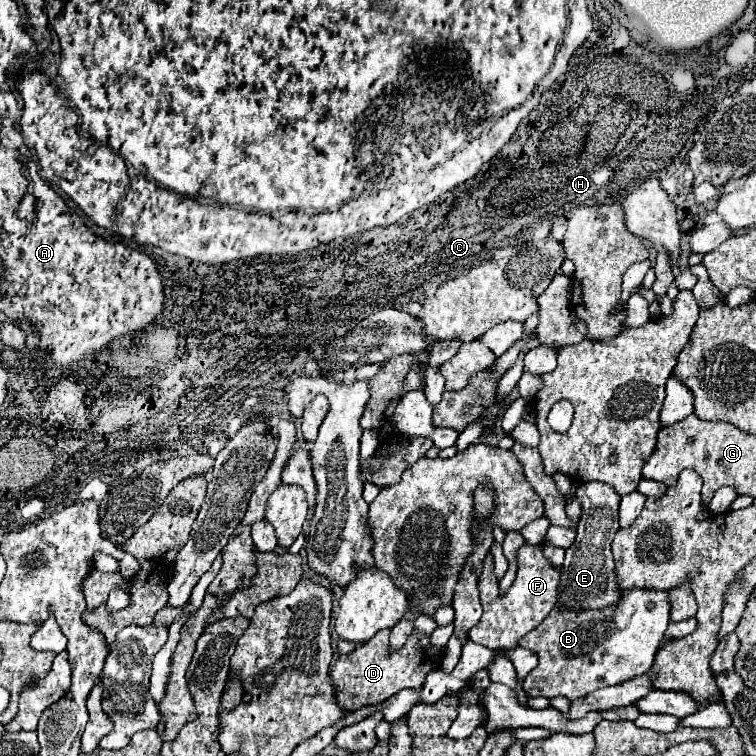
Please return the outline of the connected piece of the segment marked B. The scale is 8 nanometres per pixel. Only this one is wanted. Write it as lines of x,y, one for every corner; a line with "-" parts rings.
620,589
618,603
606,609
572,611
556,605
554,611
518,643
538,655
538,667
532,669
524,681
528,697
562,695
576,701
596,689
620,685
644,675
670,623
668,597
668,591
658,589

